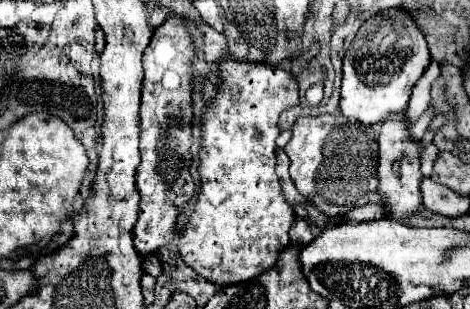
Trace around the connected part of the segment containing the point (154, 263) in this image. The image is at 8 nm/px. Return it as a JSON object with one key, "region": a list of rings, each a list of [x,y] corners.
{"region":[[[150,254],[144,259],[141,258],[141,267],[143,271],[153,277],[156,277],[161,273],[160,261],[155,254]]]}

